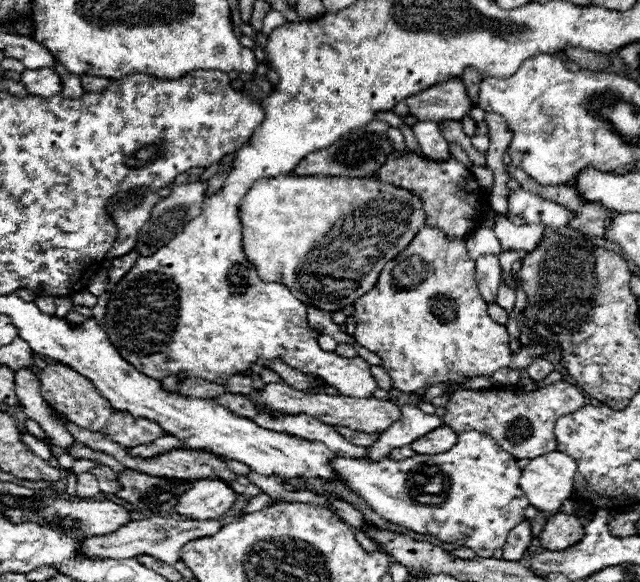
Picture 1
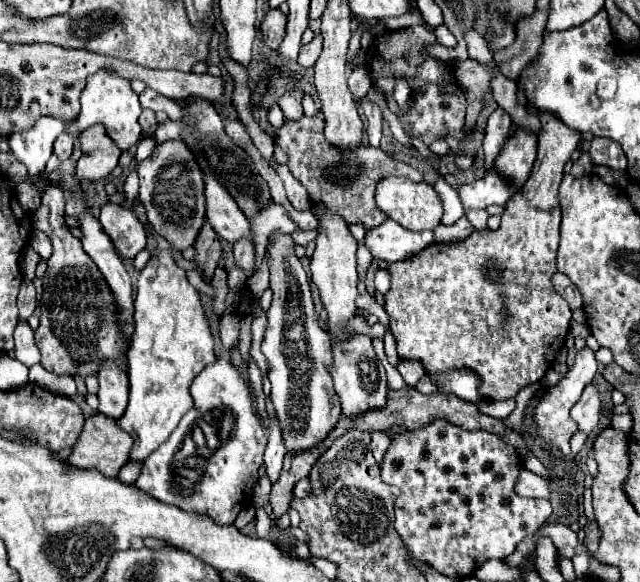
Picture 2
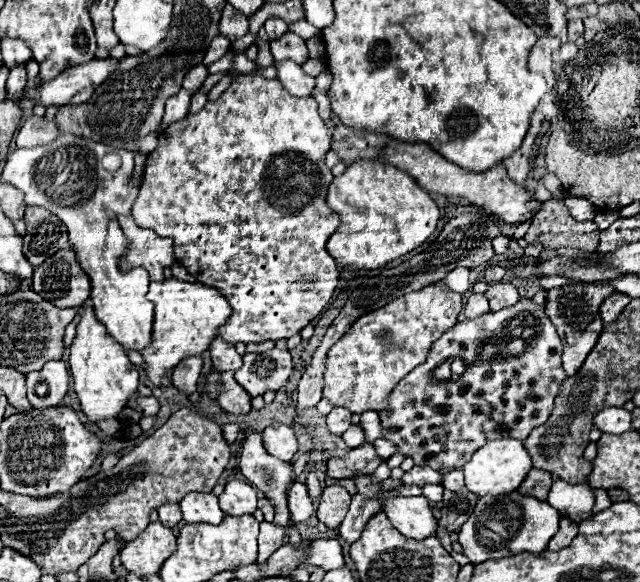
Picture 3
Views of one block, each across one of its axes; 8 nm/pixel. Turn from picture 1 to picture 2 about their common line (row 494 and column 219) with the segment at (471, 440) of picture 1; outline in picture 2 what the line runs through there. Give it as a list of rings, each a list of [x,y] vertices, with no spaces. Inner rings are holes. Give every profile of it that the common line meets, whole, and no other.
[[[218,358],[214,364],[206,366],[190,386],[190,394],[194,398],[194,406],[182,416],[178,428],[170,434],[170,438],[160,444],[156,452],[152,452],[144,464],[134,486],[154,500],[162,500],[164,504],[174,504],[192,514],[208,514],[216,524],[232,524],[238,512],[250,500],[252,488],[258,482],[258,468],[264,464],[264,450],[268,444],[266,428],[262,426],[258,414],[252,406],[252,394],[248,384],[240,376],[240,372],[232,366],[230,360]],[[212,410],[230,410],[234,418],[234,428],[228,440],[212,452],[206,462],[206,470],[200,470],[198,476],[180,476],[180,464],[176,466],[174,454],[182,448],[182,440],[190,434],[196,420]]]

